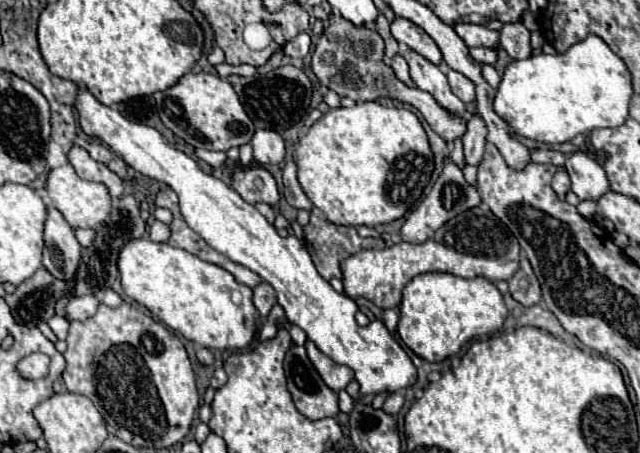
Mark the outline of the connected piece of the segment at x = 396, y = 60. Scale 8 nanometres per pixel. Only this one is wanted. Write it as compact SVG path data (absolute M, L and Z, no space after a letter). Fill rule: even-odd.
M394 55L394 57L392 57L392 69L394 69L396 77L398 77L402 83L406 83L408 87L414 85L414 81L412 81L410 75L408 75L408 63L406 63L406 59L404 59L402 55Z

